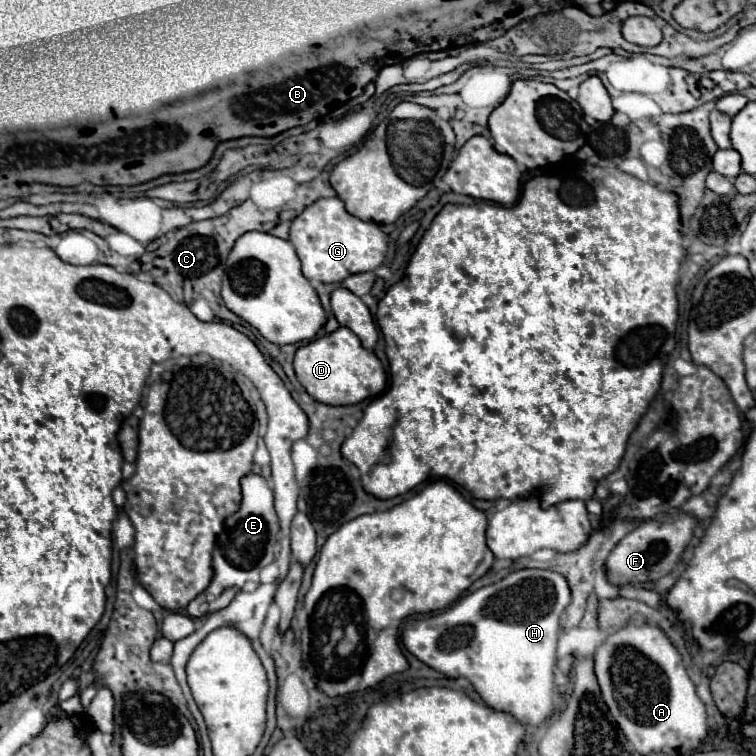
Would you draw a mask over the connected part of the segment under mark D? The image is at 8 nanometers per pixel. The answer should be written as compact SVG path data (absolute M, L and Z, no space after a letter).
M340 326L332 334L300 346L294 356L294 370L304 390L314 400L330 406L358 404L366 398L380 396L386 388L386 372L382 368L382 362L374 352L362 348L358 336L344 326Z

